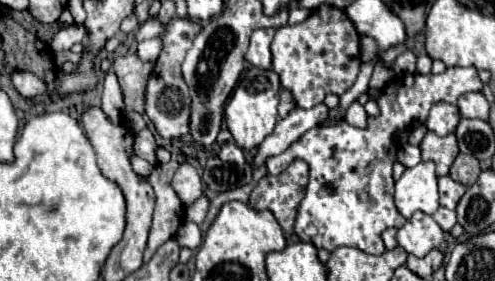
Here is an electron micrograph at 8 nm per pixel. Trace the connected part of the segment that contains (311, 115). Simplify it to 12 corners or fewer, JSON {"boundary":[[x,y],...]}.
{"boundary":[[295,107],[259,145],[251,167],[283,153],[327,119],[329,107]]}

